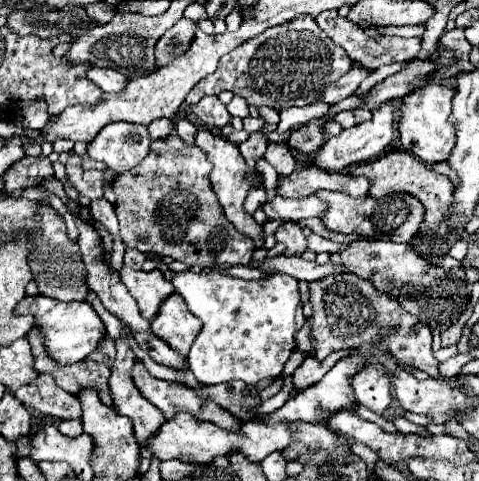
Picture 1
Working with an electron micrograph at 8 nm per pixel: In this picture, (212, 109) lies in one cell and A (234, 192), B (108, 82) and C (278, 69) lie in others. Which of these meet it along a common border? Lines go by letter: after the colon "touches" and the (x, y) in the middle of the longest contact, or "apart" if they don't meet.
A: touches (212, 131)
B: apart
C: touches (201, 98)

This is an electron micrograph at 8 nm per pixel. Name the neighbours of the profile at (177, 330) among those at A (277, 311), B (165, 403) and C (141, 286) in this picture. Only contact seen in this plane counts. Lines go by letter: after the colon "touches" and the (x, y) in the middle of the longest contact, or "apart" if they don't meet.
A: touches (193, 314)
B: apart
C: touches (159, 305)

